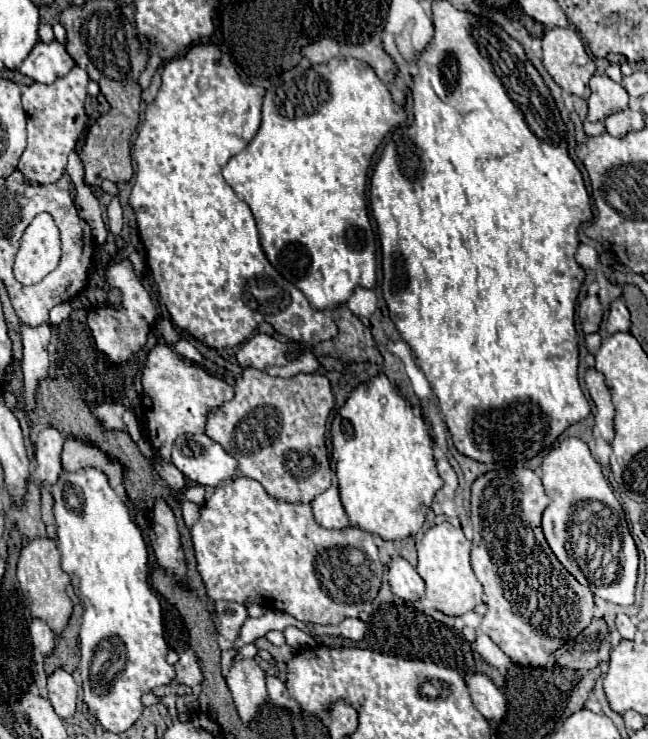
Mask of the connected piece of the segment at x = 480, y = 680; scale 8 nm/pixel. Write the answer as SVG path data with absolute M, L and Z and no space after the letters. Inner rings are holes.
M474 672L468 676L468 690L472 704L486 718L498 722L506 714L506 698L502 690L484 674Z

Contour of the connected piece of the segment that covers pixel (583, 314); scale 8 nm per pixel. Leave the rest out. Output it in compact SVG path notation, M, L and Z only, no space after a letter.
M586 296L586 298L580 302L578 316L580 316L580 324L582 324L584 334L594 334L594 332L598 332L598 326L600 326L600 320L602 320L602 306L600 306L598 298Z

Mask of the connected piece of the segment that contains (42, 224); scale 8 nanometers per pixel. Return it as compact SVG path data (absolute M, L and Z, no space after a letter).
M38 214L20 238L14 276L20 284L36 284L60 262L60 232L50 214Z

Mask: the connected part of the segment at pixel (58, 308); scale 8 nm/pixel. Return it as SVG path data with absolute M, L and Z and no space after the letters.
M60 302L60 304L56 304L52 310L50 310L50 324L54 326L54 324L60 324L64 318L68 318L68 314L70 314L70 304L68 302Z

